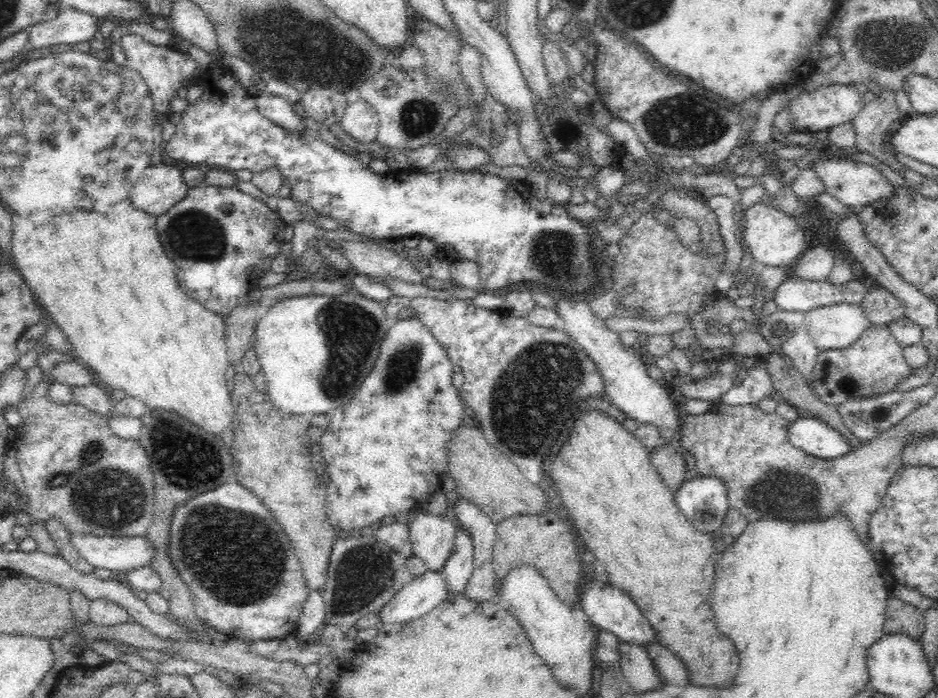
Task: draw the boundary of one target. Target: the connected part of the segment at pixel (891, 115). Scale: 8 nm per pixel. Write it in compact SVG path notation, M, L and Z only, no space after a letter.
M884 89L879 97L868 98L858 116L851 120L858 149L872 154L892 171L906 168L883 143L888 133L905 117L896 106L894 97L894 91Z

